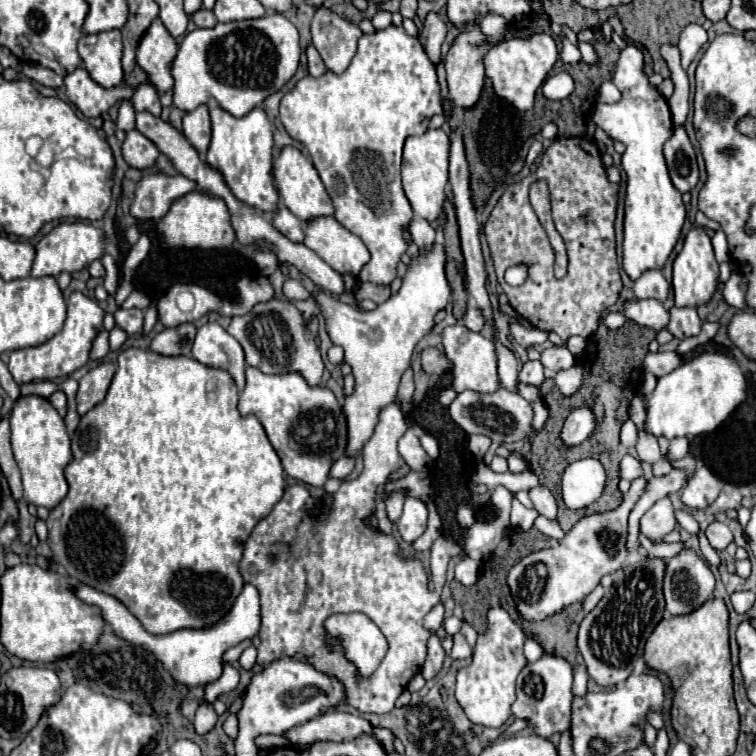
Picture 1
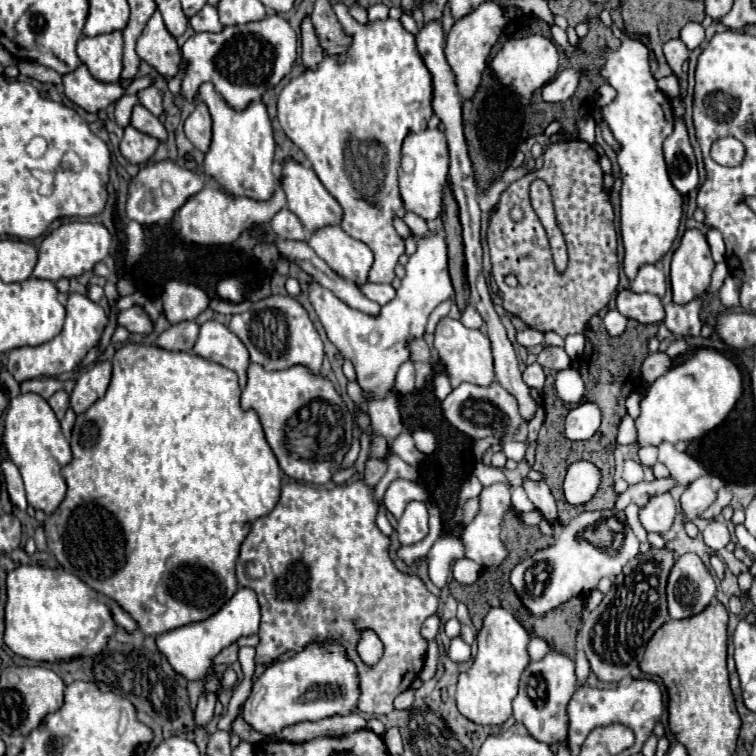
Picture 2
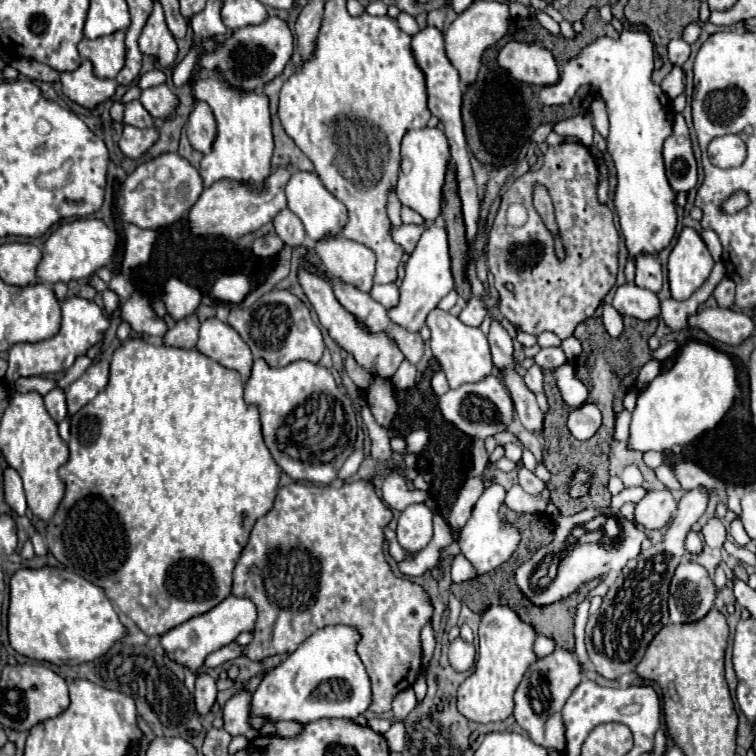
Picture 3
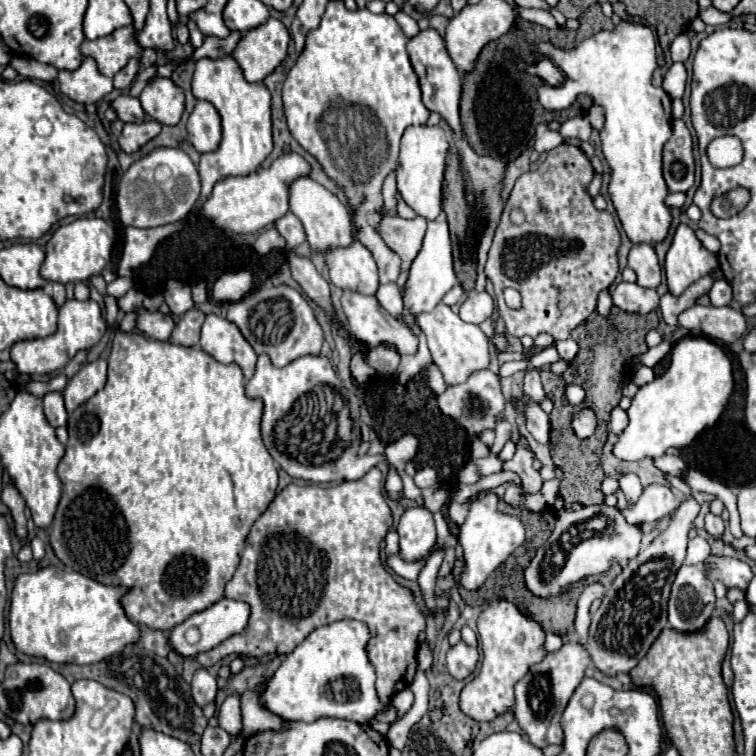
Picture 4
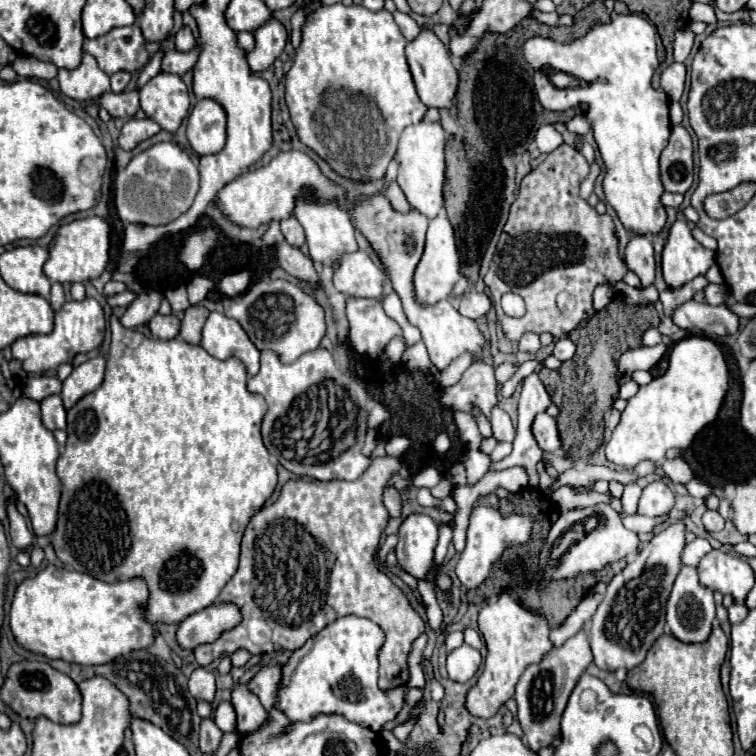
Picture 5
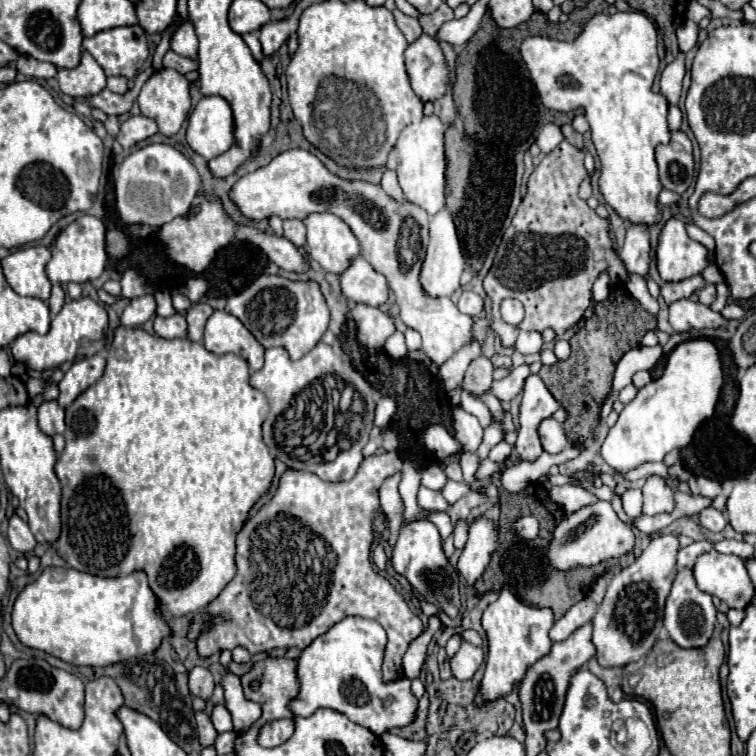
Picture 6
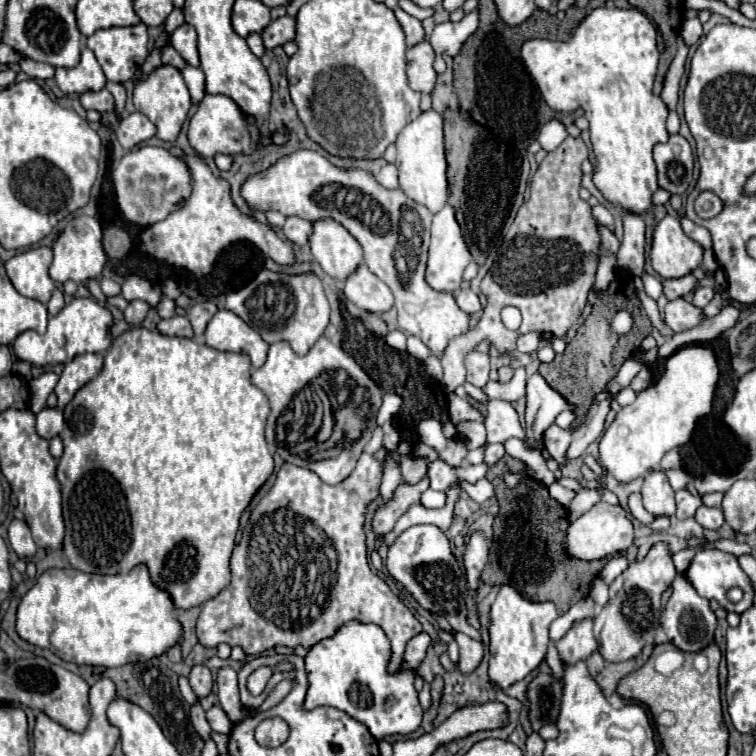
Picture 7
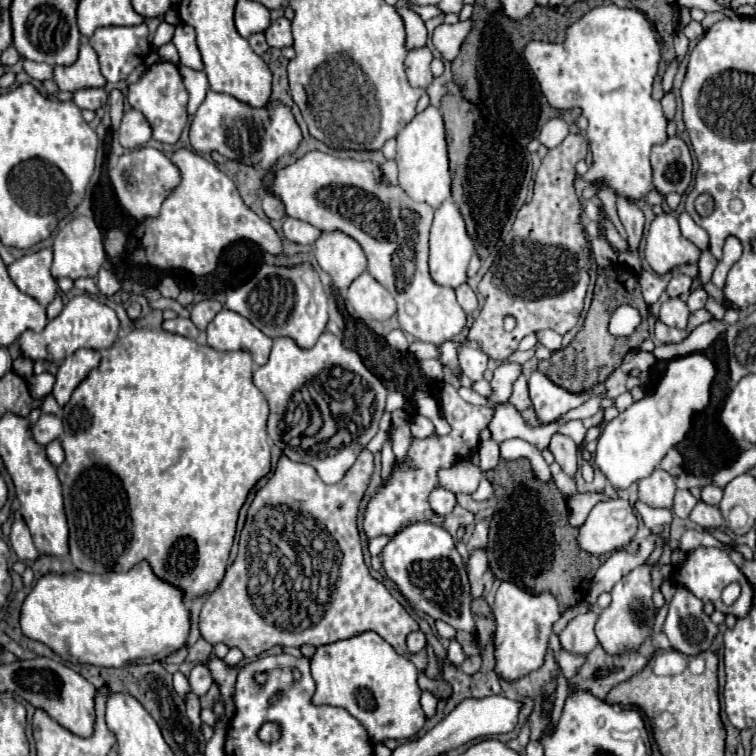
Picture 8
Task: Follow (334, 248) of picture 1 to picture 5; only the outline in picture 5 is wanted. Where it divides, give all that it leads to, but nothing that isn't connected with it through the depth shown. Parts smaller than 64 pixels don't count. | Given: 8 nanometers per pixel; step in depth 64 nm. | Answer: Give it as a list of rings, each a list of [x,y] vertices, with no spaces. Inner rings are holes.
[[[358,250],[340,258],[340,266],[334,270],[334,286],[350,298],[374,298],[384,296],[386,272],[374,264],[368,252]]]

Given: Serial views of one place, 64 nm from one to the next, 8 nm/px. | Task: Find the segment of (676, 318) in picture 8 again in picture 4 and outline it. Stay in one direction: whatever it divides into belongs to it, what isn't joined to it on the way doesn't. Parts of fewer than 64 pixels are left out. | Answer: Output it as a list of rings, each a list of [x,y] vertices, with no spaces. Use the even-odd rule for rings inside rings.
[[[694,304],[678,316],[678,326],[696,334],[706,334],[708,338],[720,342],[734,342],[746,332],[746,320],[742,312],[730,306],[716,308]]]

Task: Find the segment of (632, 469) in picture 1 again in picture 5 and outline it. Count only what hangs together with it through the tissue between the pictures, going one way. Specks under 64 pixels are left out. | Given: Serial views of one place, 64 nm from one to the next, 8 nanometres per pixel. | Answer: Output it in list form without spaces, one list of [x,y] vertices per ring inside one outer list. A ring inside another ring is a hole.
[[[636,482],[624,486],[624,494],[622,494],[620,500],[622,500],[622,510],[624,510],[626,514],[636,514],[640,494],[642,494],[642,488],[640,488]]]

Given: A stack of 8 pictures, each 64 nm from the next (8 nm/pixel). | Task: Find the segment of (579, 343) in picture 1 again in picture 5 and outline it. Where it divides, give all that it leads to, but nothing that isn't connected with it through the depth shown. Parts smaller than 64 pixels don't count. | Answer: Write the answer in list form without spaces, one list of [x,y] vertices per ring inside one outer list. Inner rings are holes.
[[[560,338],[560,340],[556,340],[556,346],[554,346],[554,356],[558,358],[558,360],[570,360],[572,356],[574,356],[574,350],[576,350],[576,346],[572,344],[572,340],[570,338]]]

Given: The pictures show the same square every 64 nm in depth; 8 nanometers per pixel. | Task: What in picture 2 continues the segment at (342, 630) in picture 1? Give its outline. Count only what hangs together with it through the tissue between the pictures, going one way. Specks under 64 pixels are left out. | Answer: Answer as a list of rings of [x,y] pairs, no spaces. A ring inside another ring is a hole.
[[[362,632],[358,652],[366,664],[376,664],[383,654],[383,644],[374,632]]]

